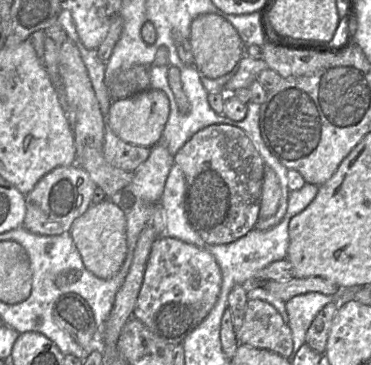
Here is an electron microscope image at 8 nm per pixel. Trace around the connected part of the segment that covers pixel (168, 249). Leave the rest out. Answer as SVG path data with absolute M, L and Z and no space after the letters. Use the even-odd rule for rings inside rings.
M168 235L154 240L133 315L169 345L182 344L215 306L222 273L215 258L195 245Z

